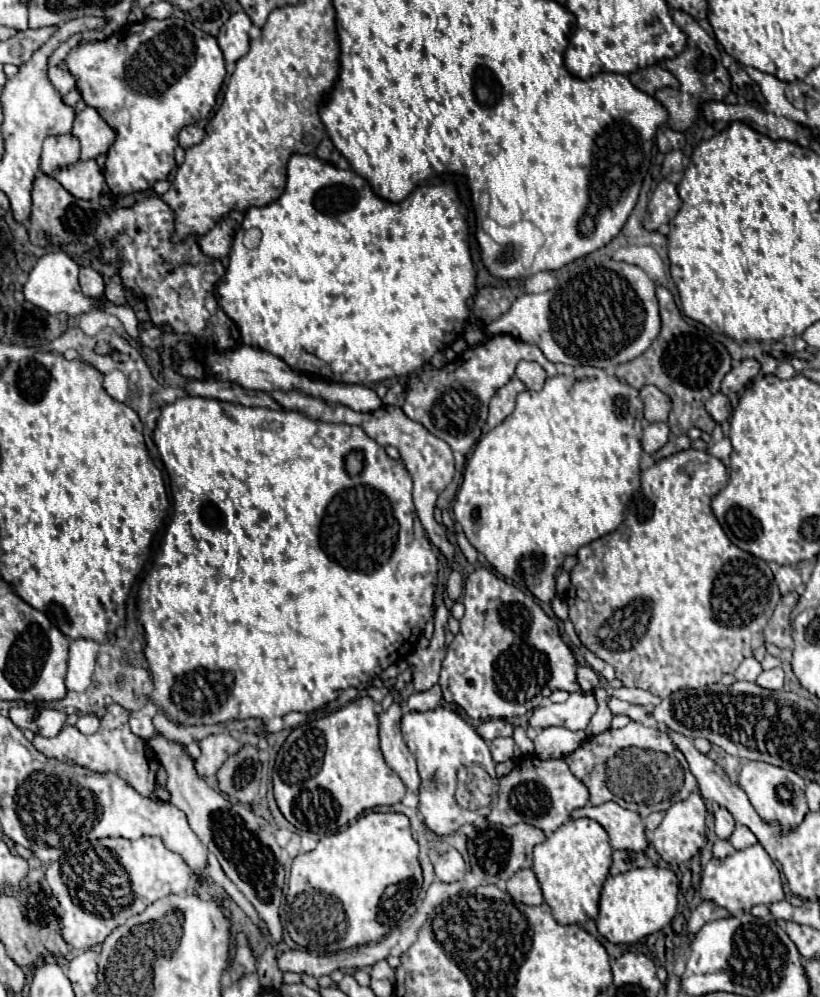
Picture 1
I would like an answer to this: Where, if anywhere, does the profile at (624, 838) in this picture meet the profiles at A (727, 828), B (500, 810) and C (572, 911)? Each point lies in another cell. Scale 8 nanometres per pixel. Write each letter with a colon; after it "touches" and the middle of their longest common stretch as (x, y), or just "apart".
A: apart
B: touches (576, 808)
C: touches (600, 825)

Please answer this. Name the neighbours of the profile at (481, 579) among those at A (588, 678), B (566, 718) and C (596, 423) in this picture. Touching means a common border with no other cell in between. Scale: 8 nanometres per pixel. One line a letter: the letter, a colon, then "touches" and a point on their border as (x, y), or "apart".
A: touches (575, 681)
B: touches (540, 704)
C: touches (506, 579)

